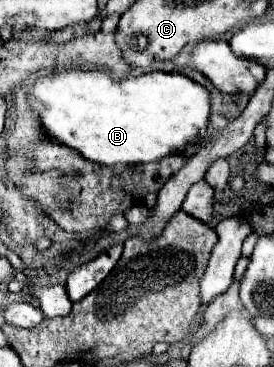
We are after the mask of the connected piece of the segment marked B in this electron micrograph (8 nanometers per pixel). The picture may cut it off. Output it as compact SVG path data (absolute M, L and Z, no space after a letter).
M63 69L51 75L41 75L29 85L29 105L39 113L41 125L51 139L79 151L85 159L101 165L137 165L159 161L167 155L181 153L207 133L211 115L209 91L181 73L153 71L133 79L115 81L105 71Z

